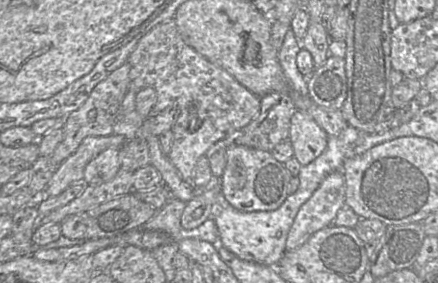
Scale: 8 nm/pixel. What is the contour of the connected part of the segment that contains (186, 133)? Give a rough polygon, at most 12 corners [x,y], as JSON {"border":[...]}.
{"border":[[141,32],[130,90],[177,110],[168,158],[188,183],[260,97],[187,45]]}

